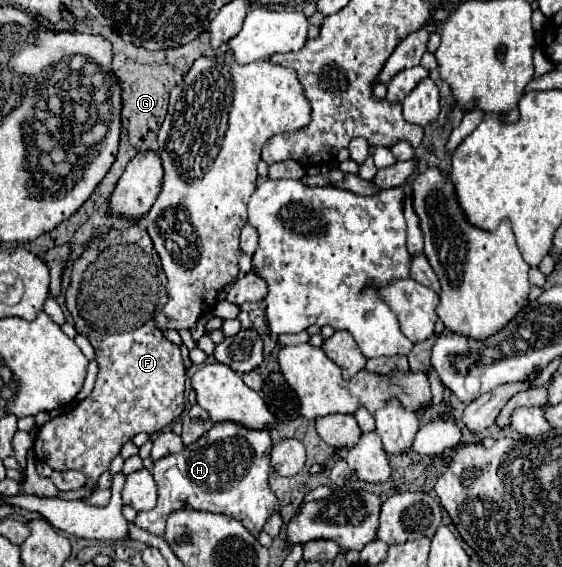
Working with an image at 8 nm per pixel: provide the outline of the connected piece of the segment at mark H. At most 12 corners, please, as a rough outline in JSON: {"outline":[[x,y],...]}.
{"outline":[[214,424],[154,462],[158,504],[134,524],[164,536],[184,508],[254,536],[280,510],[266,428]]}

